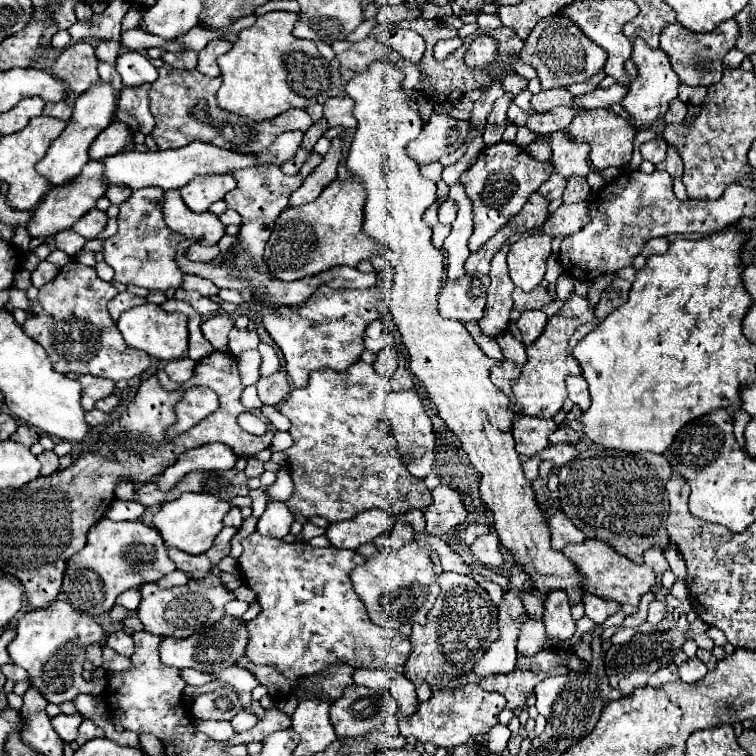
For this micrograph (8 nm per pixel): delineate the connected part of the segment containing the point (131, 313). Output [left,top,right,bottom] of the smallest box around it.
[116,304,188,360]

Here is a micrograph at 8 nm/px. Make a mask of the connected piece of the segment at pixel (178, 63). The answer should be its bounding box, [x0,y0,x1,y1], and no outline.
[162,48,198,70]

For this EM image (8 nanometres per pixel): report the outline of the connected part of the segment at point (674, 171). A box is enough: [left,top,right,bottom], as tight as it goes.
[656,144,682,176]

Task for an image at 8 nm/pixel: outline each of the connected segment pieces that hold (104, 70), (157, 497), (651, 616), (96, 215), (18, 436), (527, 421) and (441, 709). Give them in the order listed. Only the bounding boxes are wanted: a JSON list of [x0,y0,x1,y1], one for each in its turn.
[[98,60,122,96],[136,482,168,506],[648,600,666,624],[72,208,108,240],[10,424,38,446],[512,416,556,456],[400,684,506,748]]

